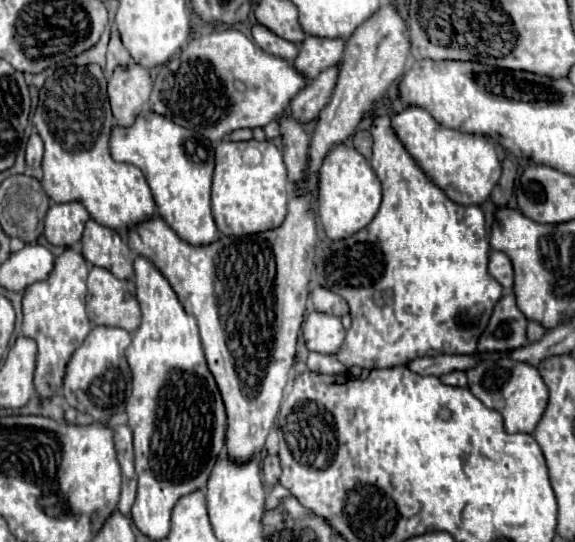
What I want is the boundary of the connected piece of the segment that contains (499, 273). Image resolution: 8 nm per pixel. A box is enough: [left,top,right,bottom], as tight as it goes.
[488,252,514,292]

